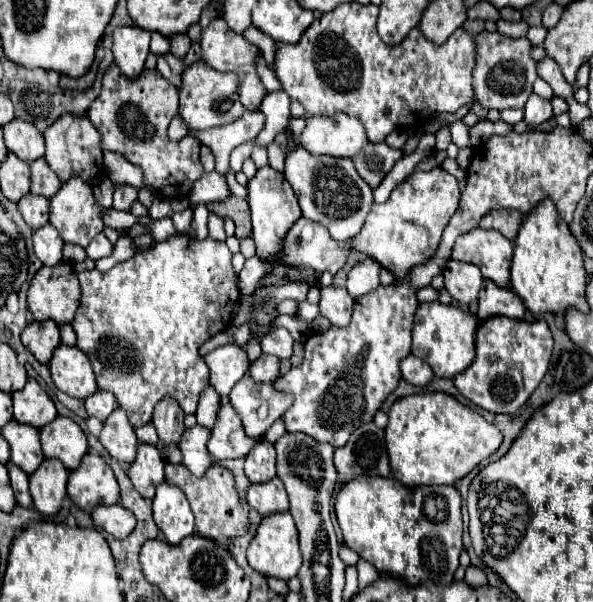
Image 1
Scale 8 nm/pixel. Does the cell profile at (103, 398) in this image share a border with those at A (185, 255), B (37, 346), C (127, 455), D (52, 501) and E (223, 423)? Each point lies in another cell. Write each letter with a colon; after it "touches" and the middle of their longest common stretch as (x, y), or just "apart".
A: touches (111, 393)
B: apart
C: touches (110, 415)
D: apart
E: apart

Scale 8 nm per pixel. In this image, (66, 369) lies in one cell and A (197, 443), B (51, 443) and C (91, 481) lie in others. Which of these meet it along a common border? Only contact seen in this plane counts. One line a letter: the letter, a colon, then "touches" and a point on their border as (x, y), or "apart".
A: apart
B: apart
C: apart

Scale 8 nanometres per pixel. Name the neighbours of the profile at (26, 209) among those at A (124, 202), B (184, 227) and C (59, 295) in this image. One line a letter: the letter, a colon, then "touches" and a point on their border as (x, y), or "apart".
A: apart
B: apart
C: apart

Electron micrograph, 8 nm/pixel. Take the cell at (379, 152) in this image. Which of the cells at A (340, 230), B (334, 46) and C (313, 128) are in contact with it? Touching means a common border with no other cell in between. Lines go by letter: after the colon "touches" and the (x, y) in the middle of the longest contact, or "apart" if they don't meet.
A: touches (360, 175)
B: touches (376, 142)
C: touches (361, 151)

